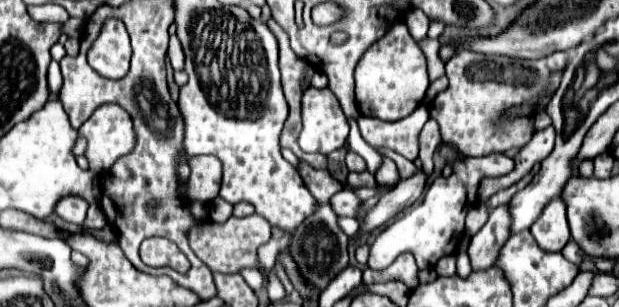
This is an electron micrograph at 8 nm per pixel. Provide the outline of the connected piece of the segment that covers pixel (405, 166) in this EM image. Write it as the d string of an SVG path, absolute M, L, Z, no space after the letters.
M378 150L380 154L384 154L384 156L388 156L388 158L392 158L396 164L398 164L398 170L400 170L400 176L406 176L410 170L418 170L410 160L406 160L404 156L400 156L400 154L396 154L396 152L392 152L392 150Z

